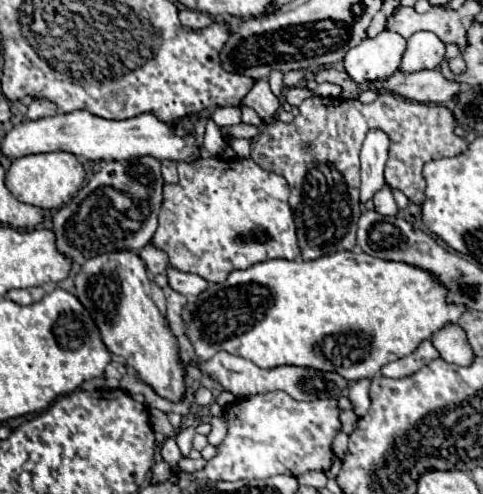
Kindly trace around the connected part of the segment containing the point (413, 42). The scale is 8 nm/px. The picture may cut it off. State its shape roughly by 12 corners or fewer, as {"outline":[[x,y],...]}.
{"outline":[[415,33],[401,59],[403,73],[435,69],[445,45],[437,35]]}

